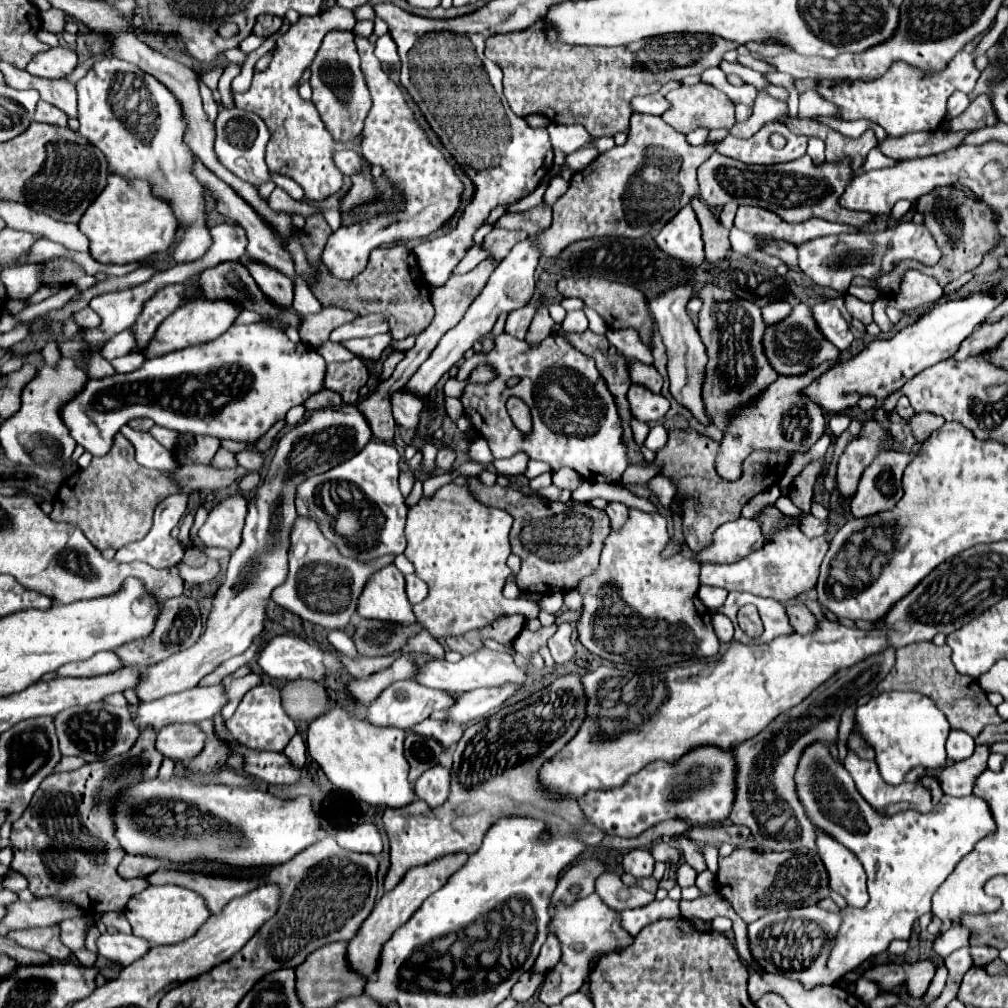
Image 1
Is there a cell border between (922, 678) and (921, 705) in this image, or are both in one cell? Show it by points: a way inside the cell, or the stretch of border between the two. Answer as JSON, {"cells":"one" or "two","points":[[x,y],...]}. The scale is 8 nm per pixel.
{"cells":"two","points":[[876,692],[920,692],[921,694],[928,696],[937,705],[937,708],[941,710],[943,714],[945,714],[952,729]]}

